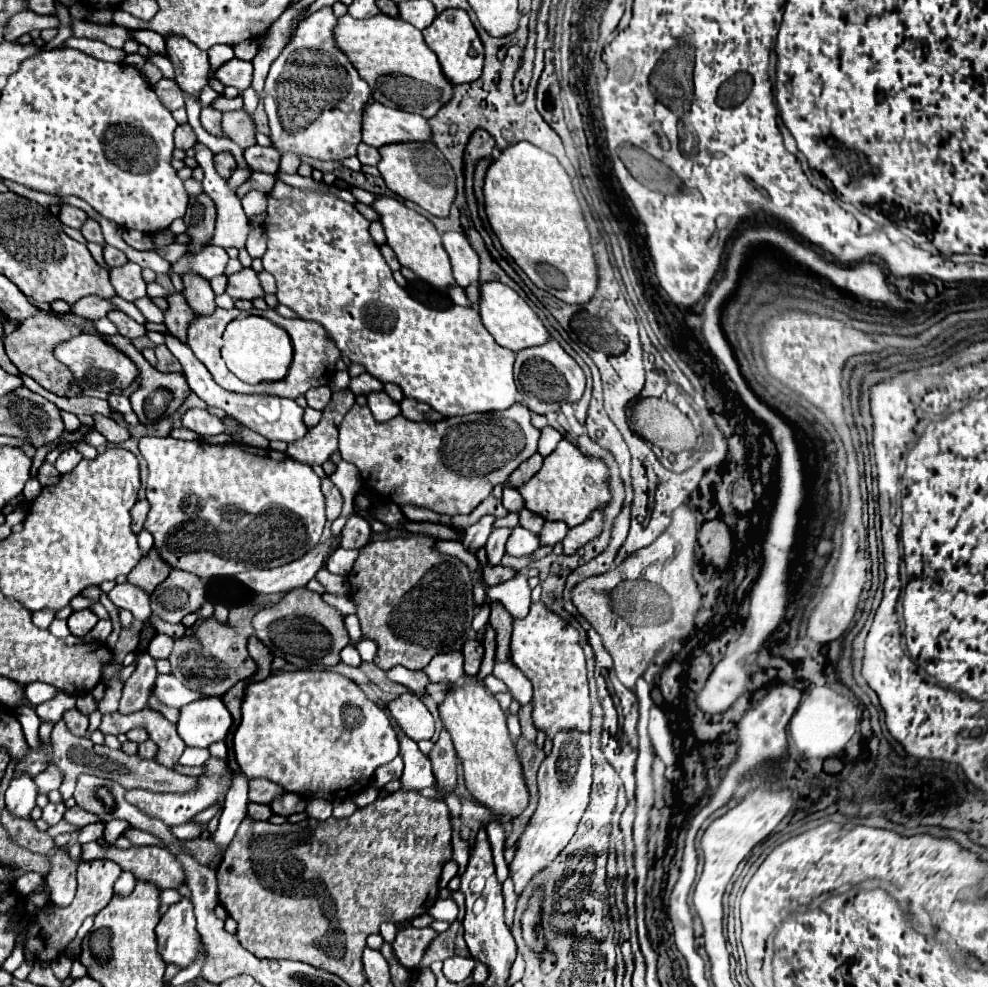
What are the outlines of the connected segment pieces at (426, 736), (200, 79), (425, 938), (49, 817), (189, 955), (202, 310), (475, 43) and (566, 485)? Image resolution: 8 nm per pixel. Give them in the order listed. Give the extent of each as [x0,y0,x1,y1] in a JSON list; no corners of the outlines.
[[388,694,434,740],[164,34,210,98],[392,924,436,970],[42,804,66,826],[156,898,198,968],[182,274,216,316],[422,8,484,84],[520,438,610,528]]

